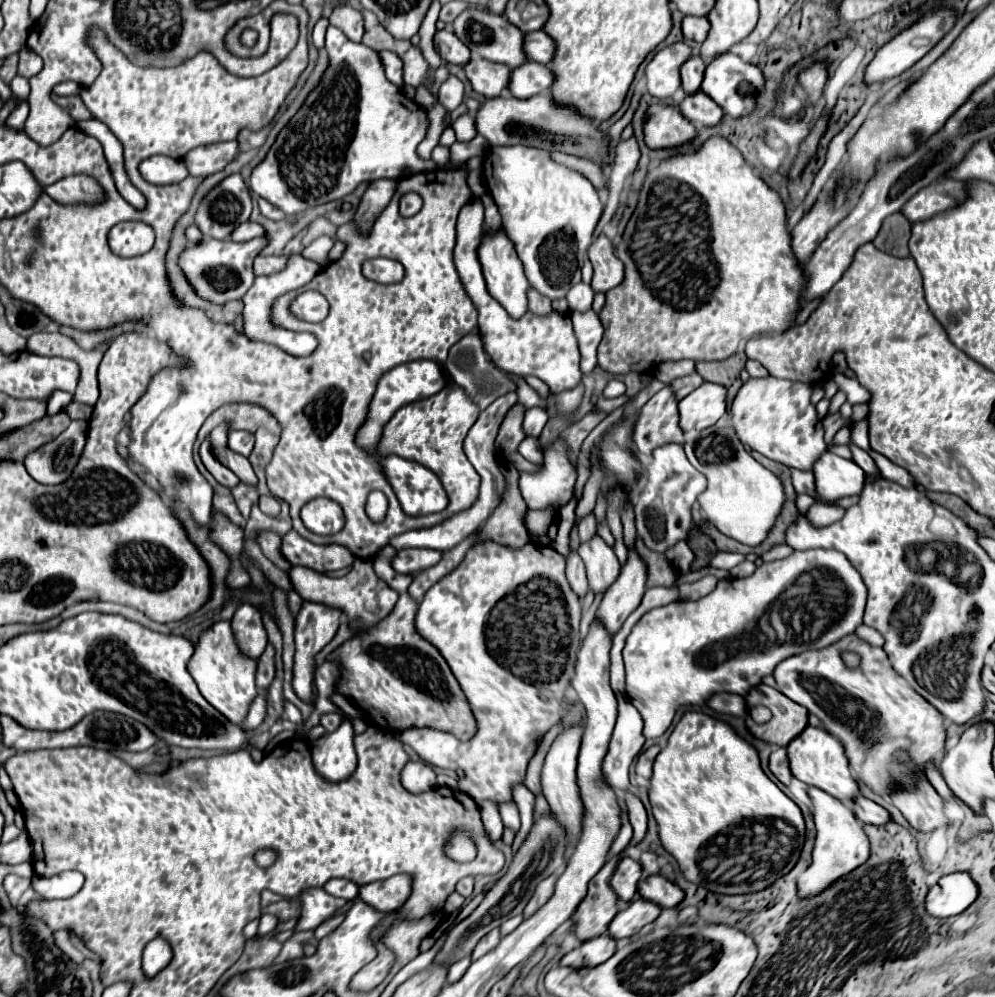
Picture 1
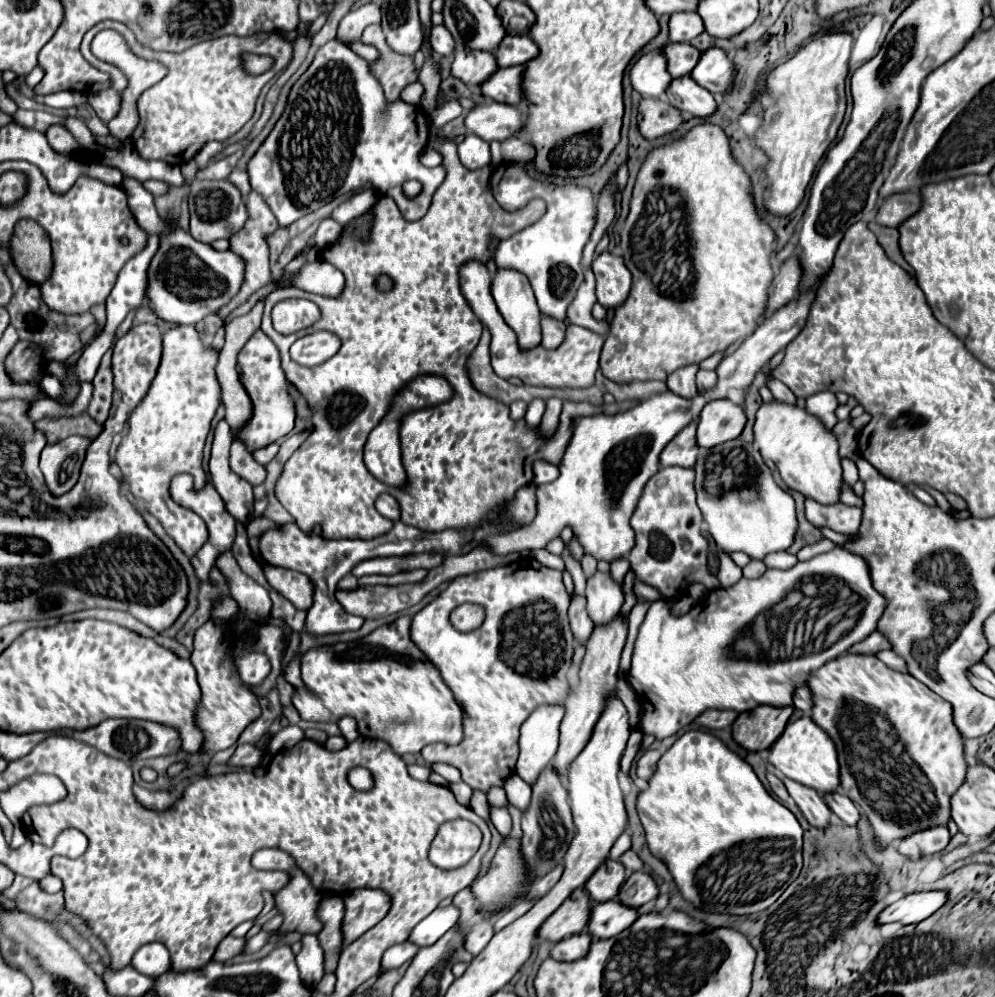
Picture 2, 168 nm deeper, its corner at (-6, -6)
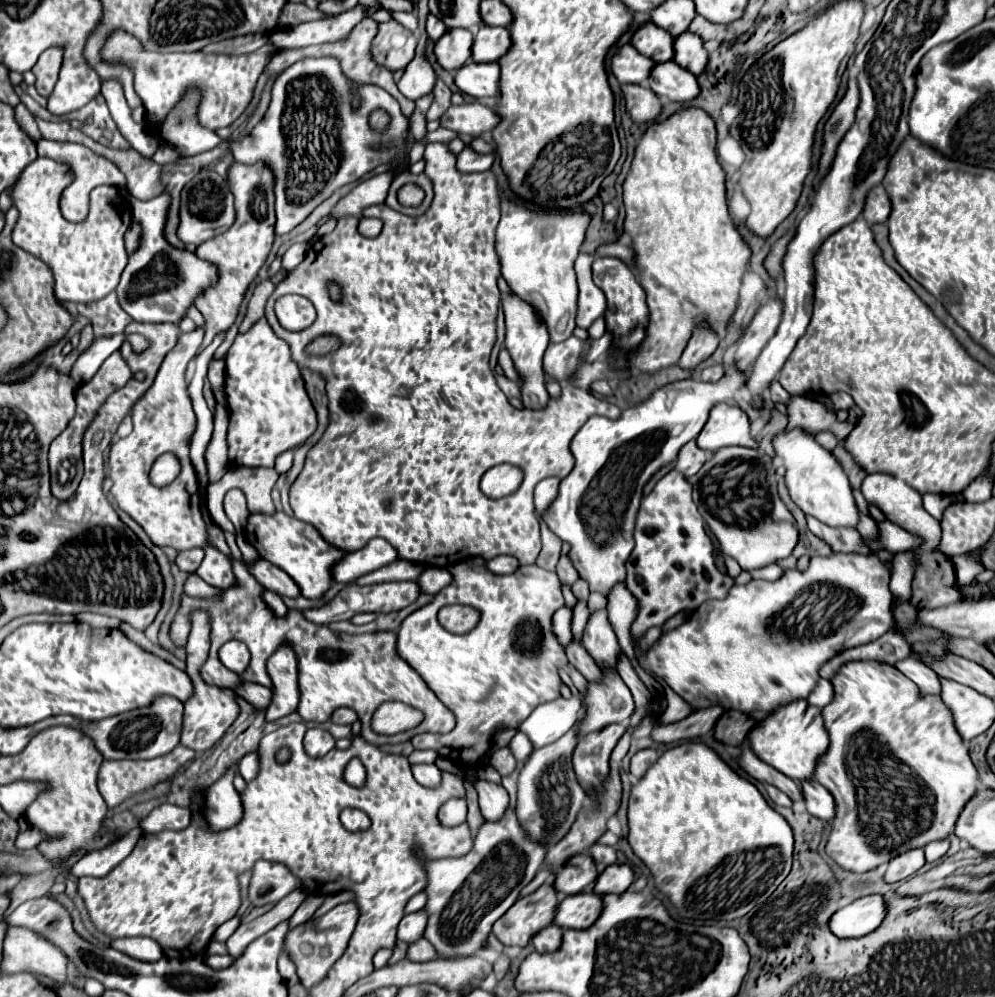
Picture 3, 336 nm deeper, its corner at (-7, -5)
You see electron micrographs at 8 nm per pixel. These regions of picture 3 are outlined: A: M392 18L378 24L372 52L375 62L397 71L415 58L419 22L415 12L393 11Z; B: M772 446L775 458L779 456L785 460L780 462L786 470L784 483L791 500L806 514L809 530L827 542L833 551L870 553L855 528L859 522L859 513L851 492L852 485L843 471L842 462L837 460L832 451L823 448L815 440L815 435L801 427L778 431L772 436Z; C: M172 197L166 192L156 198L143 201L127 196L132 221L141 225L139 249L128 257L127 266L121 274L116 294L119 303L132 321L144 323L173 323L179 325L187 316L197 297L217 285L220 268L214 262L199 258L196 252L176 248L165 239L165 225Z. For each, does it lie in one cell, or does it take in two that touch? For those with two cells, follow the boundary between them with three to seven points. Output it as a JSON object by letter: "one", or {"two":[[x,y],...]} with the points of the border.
{"A":{"two":[[393,19],[405,27],[416,32]]},"B":{"two":[[806,515],[810,514],[832,526],[851,525],[854,527]]},"C":"one"}

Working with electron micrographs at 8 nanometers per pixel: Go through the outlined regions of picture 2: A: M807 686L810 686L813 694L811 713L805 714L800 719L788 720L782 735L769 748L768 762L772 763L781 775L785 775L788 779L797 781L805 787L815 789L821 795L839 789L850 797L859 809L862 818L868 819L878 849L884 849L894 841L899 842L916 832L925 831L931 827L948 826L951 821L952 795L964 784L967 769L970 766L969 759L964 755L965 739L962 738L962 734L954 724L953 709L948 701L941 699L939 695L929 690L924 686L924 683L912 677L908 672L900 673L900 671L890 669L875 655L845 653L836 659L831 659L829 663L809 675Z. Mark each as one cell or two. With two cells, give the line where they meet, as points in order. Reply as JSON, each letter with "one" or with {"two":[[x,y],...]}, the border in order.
{"A":{"two":[[809,714],[809,717],[829,737],[835,747],[839,774],[838,788]]}}

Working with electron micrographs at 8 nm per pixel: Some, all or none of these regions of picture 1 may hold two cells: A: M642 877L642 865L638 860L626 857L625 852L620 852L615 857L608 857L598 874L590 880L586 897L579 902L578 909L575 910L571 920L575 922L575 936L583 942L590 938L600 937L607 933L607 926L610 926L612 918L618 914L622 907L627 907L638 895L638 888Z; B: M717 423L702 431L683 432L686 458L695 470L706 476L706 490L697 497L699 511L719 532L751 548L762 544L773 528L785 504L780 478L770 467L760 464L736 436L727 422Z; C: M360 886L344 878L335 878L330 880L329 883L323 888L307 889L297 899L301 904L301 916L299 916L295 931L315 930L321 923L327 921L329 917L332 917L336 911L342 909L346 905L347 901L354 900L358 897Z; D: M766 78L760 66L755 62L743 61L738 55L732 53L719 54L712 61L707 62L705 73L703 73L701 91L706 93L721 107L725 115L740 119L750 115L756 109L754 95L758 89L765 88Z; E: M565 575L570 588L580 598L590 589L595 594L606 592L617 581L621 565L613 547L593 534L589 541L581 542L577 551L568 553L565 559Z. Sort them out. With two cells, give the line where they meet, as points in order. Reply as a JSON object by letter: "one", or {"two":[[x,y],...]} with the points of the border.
{"A":{"two":[[624,855],[614,868],[614,872],[609,880],[610,887],[621,907]]},"B":"one","C":{"two":[[323,887],[330,894],[341,897],[346,902]]},"D":"one","E":{"two":[[577,551],[585,566],[586,580],[589,588]]}}

